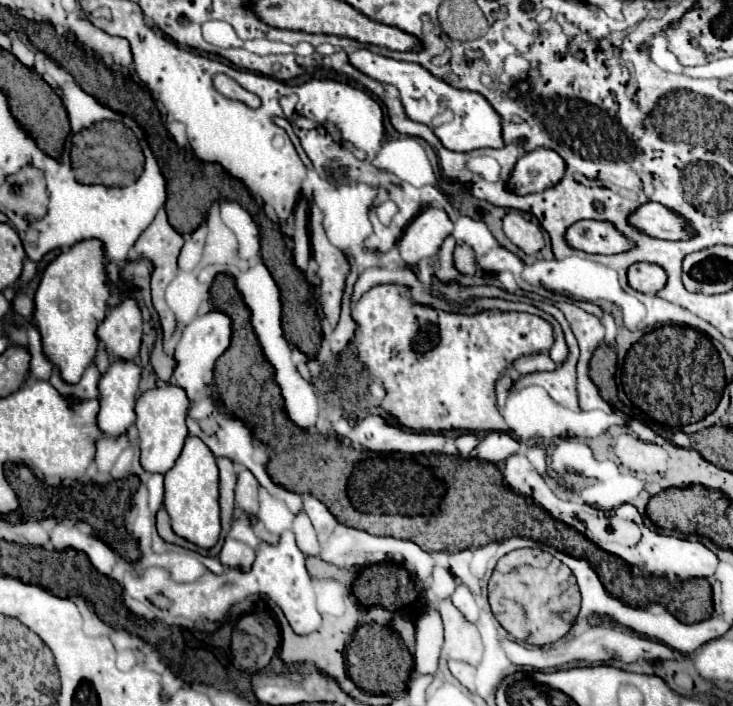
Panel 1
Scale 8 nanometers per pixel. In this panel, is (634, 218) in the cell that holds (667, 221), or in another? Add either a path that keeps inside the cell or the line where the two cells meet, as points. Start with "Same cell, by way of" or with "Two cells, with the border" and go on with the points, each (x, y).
Same cell, by way of (651, 224)

